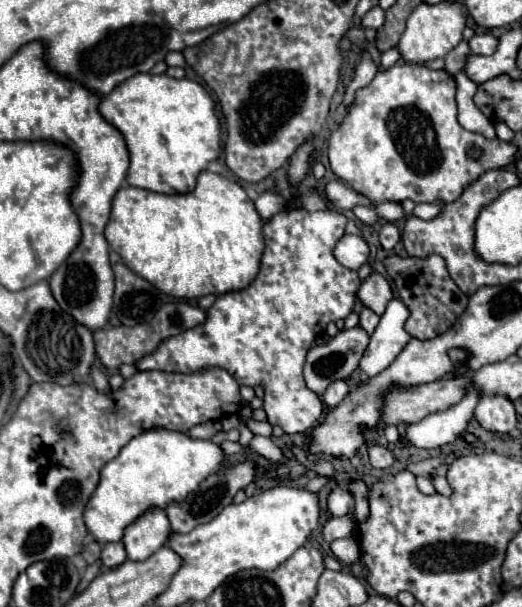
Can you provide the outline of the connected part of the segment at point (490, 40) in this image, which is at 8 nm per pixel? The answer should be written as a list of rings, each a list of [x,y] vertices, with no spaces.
[[[489,32],[485,34],[475,34],[471,40],[469,40],[469,48],[473,54],[479,54],[479,56],[491,56],[497,48],[497,38]]]

